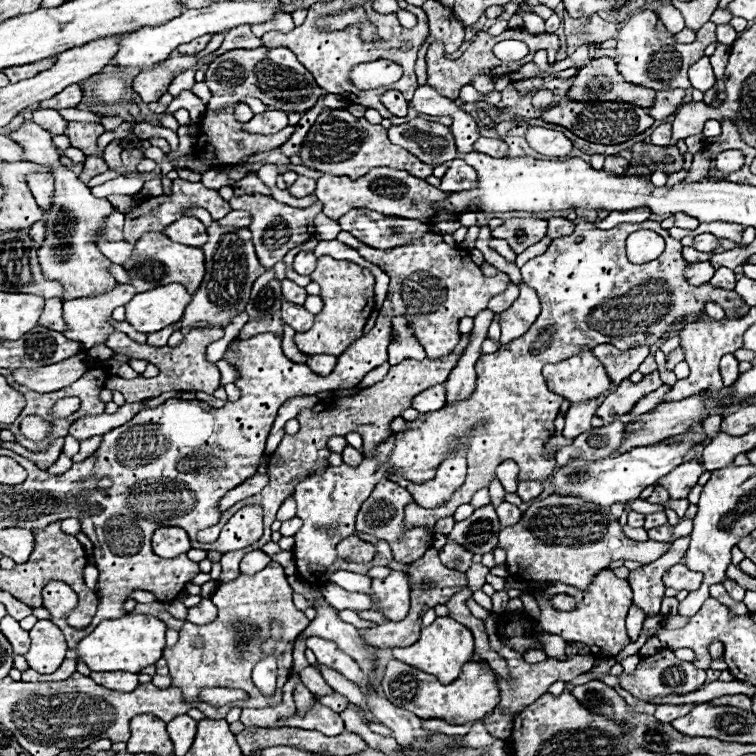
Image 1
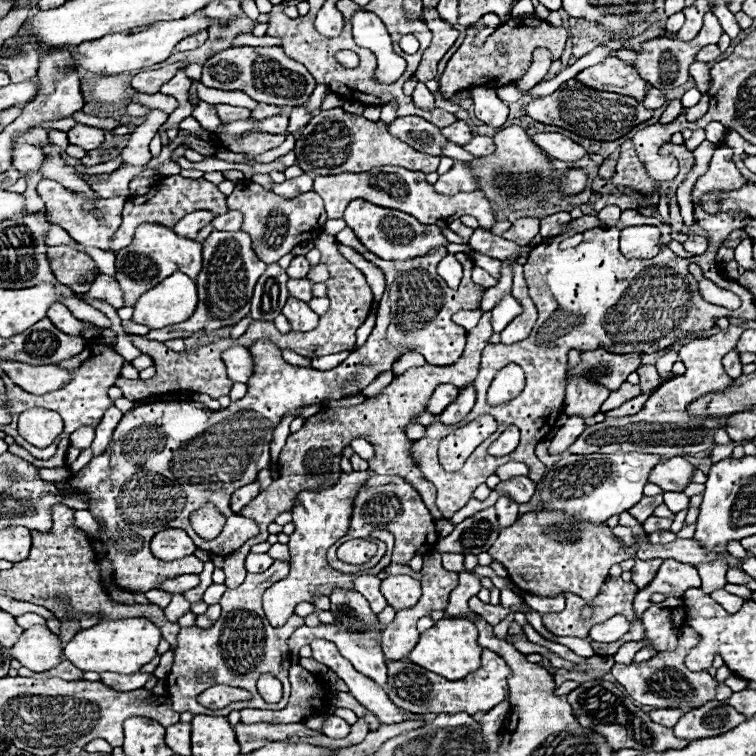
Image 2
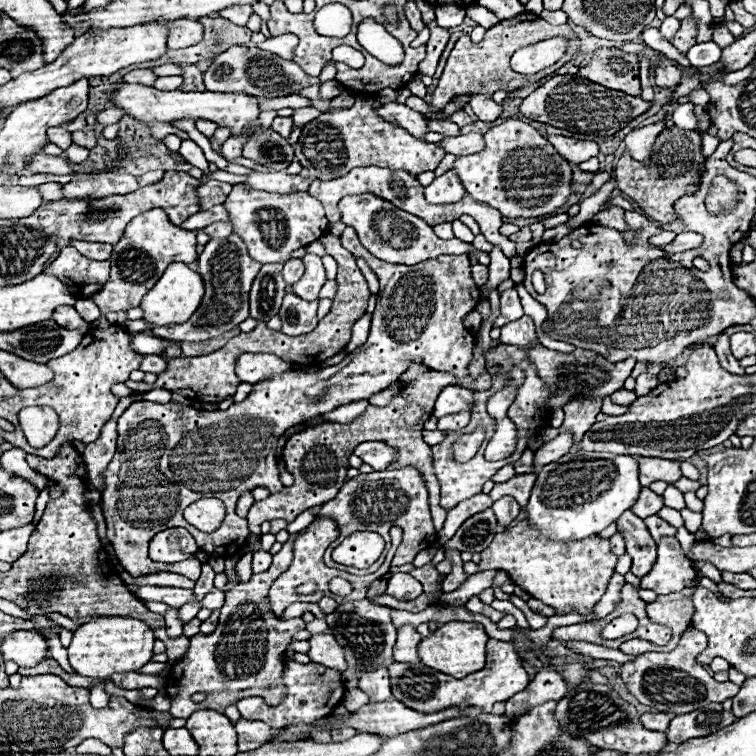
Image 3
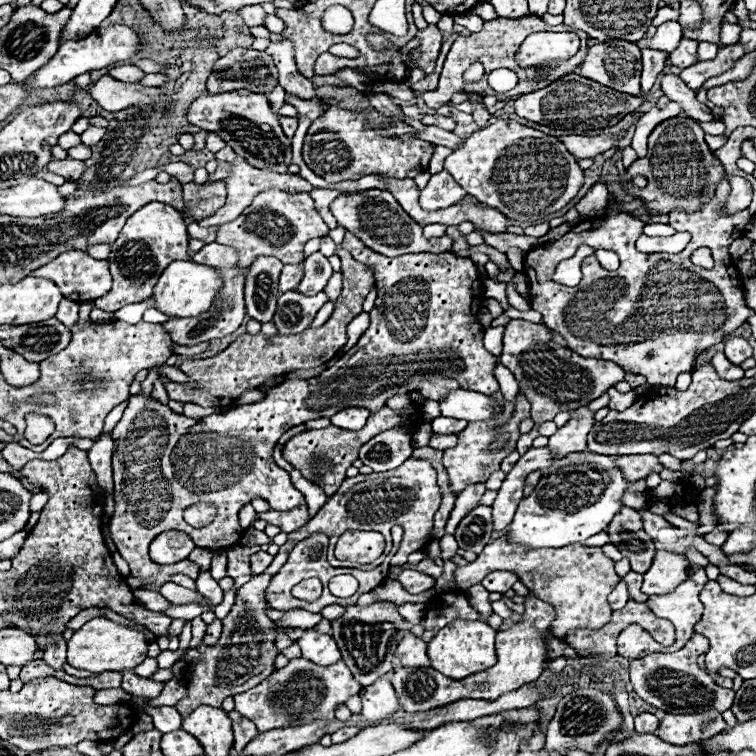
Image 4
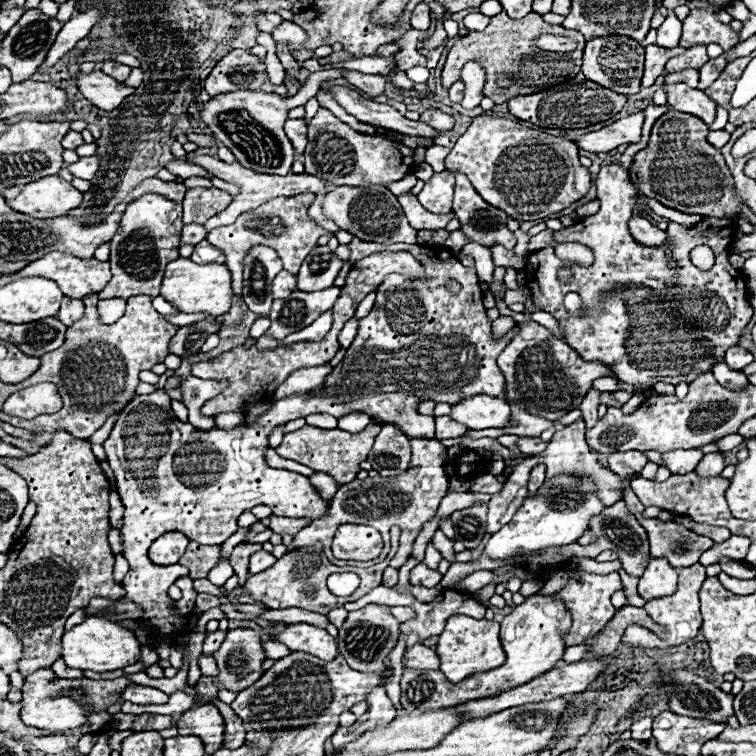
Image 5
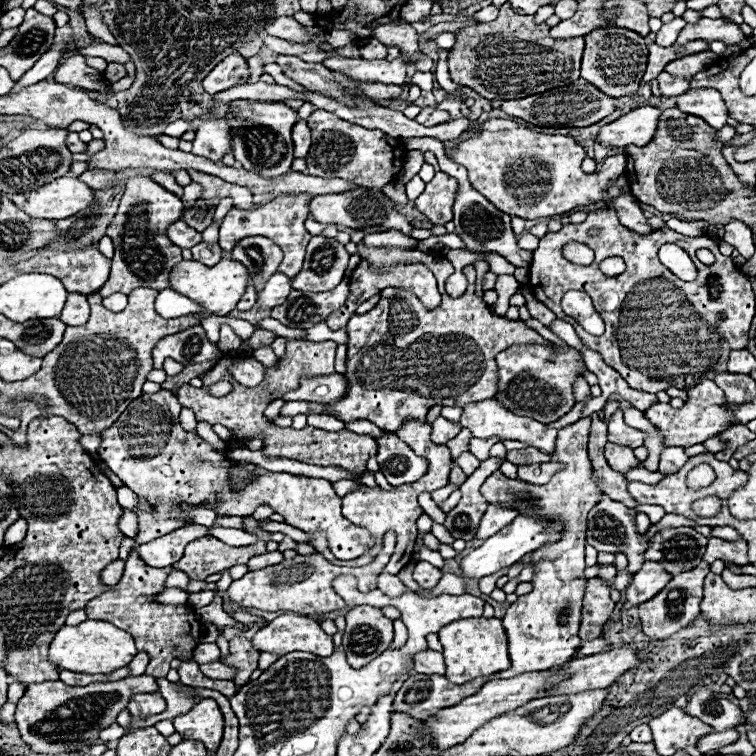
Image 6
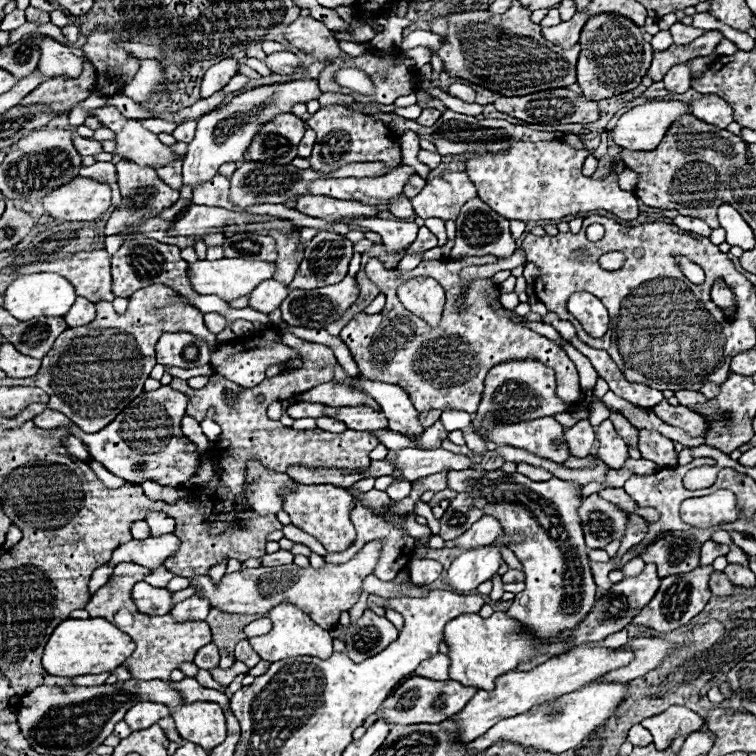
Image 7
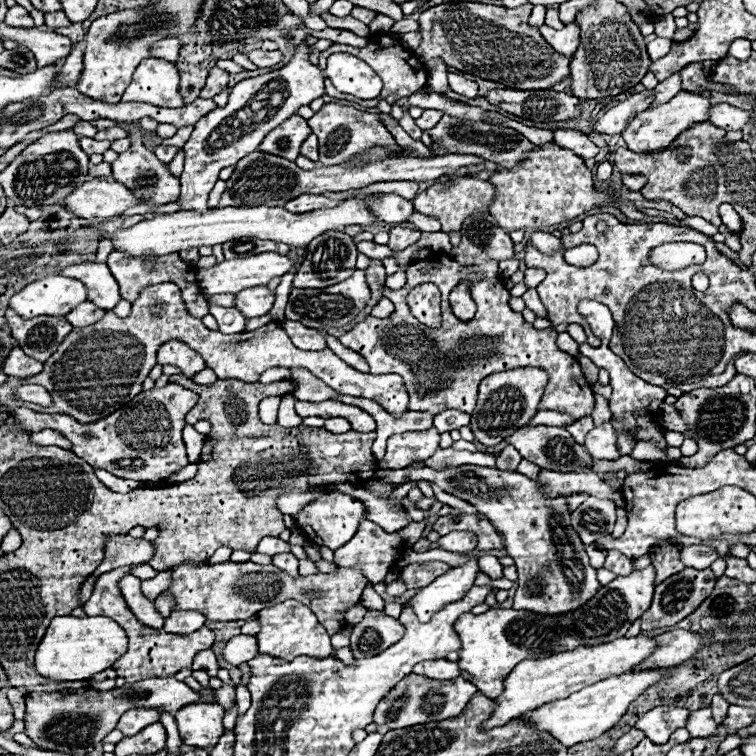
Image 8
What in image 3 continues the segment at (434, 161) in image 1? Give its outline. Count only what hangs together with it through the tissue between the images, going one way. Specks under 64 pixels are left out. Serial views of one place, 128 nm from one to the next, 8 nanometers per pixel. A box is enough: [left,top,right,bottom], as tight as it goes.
[376,102,428,138]

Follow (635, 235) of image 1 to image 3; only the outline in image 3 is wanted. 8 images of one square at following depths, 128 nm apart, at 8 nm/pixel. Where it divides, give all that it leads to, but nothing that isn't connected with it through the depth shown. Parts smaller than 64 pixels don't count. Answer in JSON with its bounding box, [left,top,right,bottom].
[592,206,634,243]

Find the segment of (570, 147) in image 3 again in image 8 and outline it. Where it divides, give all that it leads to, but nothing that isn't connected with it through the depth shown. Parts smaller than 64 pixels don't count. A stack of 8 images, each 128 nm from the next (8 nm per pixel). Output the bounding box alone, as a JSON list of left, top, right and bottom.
[622,92,710,154]

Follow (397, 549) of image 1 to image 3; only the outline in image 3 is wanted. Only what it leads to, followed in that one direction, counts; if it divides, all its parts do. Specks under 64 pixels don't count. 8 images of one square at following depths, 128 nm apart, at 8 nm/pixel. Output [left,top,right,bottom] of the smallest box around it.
[318,466,436,568]

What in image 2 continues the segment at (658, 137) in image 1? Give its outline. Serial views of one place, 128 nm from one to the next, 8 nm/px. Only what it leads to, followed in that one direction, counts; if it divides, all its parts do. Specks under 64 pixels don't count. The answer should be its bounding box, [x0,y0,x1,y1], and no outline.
[660,100,682,124]

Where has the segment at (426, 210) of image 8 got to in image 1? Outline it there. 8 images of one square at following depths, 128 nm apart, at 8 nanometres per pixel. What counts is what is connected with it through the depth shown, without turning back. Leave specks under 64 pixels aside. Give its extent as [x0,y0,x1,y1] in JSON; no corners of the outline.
[440,160,478,192]

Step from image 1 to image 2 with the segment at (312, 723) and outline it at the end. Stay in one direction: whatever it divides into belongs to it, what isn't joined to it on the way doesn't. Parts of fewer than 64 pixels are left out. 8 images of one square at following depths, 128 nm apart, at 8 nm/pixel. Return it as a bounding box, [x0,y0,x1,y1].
[322,715,351,738]

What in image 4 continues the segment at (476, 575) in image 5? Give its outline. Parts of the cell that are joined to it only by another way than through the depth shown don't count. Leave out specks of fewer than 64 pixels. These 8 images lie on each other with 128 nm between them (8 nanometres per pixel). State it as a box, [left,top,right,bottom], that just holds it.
[480,570,518,592]

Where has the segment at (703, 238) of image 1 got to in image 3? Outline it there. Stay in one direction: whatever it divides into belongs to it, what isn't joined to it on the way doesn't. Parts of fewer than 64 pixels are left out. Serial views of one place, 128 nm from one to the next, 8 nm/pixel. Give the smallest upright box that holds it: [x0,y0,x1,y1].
[656,232,702,254]

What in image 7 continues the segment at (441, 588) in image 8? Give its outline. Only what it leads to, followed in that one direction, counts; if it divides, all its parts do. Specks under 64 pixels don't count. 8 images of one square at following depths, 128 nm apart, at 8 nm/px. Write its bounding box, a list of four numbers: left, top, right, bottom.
[448,546,502,592]

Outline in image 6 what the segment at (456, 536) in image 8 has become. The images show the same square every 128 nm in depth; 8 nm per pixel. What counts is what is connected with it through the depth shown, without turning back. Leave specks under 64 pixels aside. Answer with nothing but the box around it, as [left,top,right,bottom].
[474,506,518,540]

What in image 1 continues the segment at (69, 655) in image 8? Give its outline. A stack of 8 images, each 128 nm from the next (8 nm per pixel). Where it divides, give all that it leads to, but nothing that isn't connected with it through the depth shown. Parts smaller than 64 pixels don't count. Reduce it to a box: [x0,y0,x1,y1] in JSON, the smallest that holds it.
[74,614,166,674]

